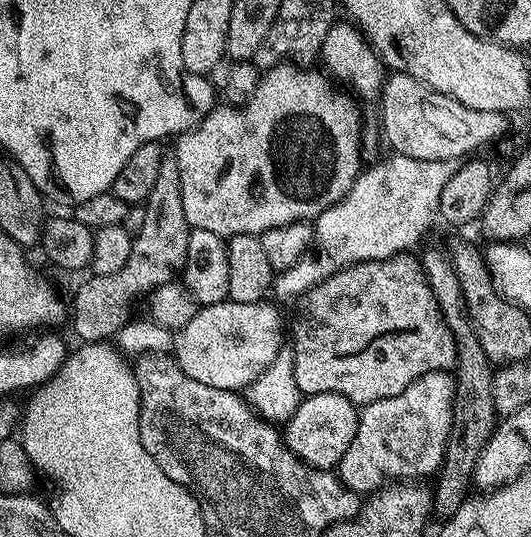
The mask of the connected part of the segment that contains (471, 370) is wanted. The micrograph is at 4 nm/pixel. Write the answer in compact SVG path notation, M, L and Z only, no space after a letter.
M430 250L421 255L422 271L426 273L428 284L438 301L440 312L454 336L457 346L458 361L454 374L454 407L452 408L452 428L448 432L446 451L442 457L442 465L436 471L438 483L432 486L432 514L435 519L445 520L456 516L467 498L472 494L474 469L480 460L480 452L494 435L496 425L496 411L490 392L492 377L492 363L487 358L484 348L480 348L480 340L470 326L470 319L466 317L465 303L462 292L458 288L458 280L454 277L451 263L445 253L437 254Z

